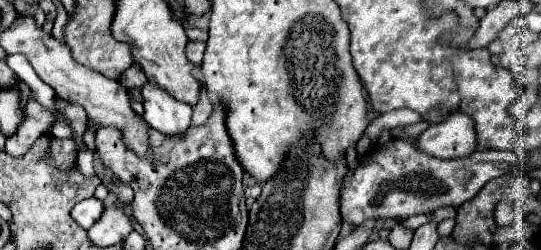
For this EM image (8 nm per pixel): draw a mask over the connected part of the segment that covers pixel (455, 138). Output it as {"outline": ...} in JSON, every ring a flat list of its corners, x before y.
{"outline":[[454,113,442,123,430,125,418,139,416,145,424,149,432,149,434,157,454,159,466,157,476,151,476,129,474,121,466,113]]}

